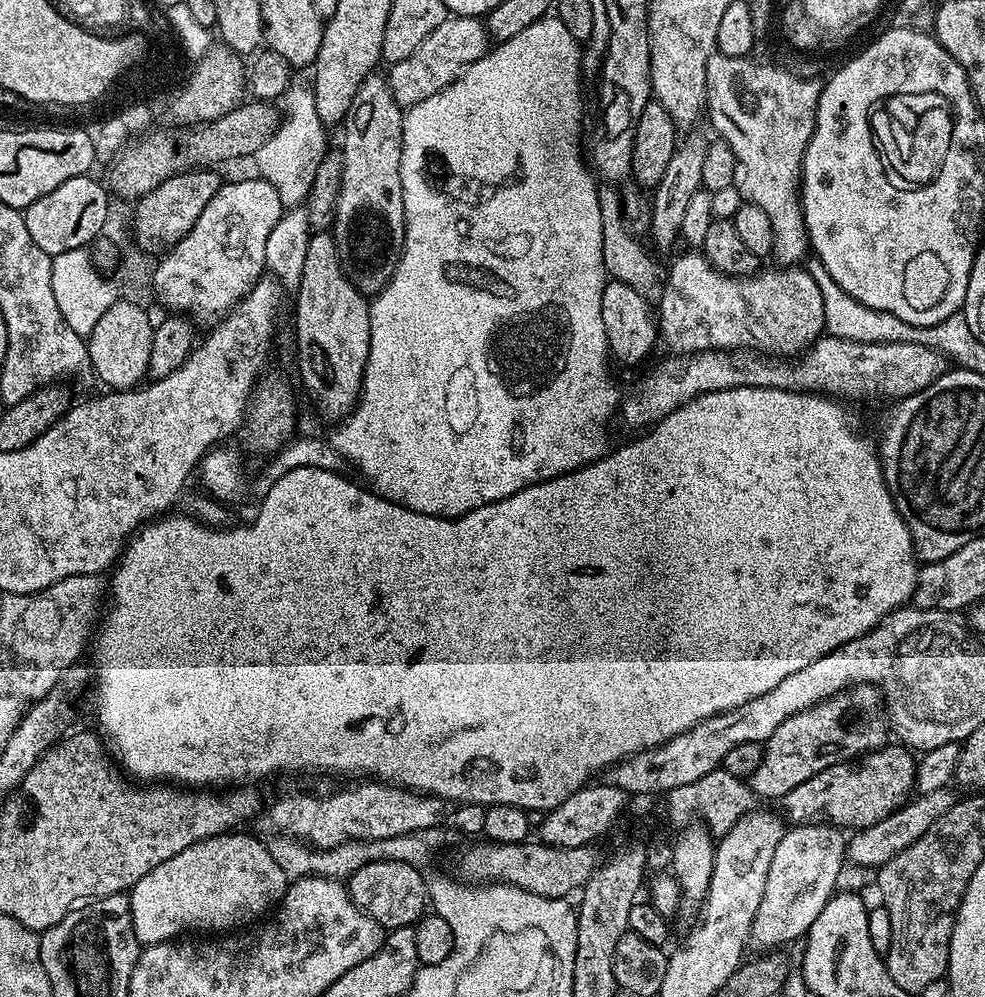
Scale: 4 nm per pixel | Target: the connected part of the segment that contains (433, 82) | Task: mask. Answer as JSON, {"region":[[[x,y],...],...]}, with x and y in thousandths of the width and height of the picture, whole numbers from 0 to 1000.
{"region":[[[456,15],[449,26],[445,26],[445,30],[437,34],[437,38],[431,38],[418,51],[416,58],[393,69],[394,89],[400,94],[407,109],[413,110],[424,102],[432,102],[437,94],[445,94],[445,90],[460,84],[478,64],[485,62],[485,58],[494,55],[496,51],[495,29],[484,17]]]}

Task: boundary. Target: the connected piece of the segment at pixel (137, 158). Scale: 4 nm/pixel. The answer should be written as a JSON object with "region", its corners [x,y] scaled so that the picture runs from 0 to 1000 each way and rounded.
{"region":[[[257,99],[255,103],[245,102],[238,110],[225,114],[225,118],[214,120],[212,124],[159,127],[138,137],[109,165],[108,188],[111,194],[115,198],[123,197],[126,201],[137,203],[169,183],[169,179],[179,177],[182,173],[194,173],[200,169],[214,170],[223,166],[219,164],[244,160],[247,156],[259,157],[260,152],[266,150],[266,146],[270,146],[272,139],[280,132],[285,117],[281,109],[280,112],[276,109],[275,103],[263,99]]]}

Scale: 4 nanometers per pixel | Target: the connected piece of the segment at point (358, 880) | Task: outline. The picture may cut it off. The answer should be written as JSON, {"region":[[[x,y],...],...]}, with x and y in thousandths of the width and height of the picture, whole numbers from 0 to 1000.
{"region":[[[381,863],[352,880],[353,896],[357,904],[391,933],[413,931],[421,928],[431,918],[432,908],[436,906],[432,879],[426,875],[429,874],[421,867],[403,863]]]}

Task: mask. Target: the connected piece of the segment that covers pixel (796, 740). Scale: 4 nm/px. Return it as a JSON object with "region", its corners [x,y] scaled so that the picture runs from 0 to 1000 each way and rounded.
{"region":[[[868,686],[794,724],[776,746],[776,759],[761,780],[763,793],[773,803],[791,803],[806,788],[814,788],[826,776],[851,766],[872,762],[904,742],[897,699],[885,686]]]}

